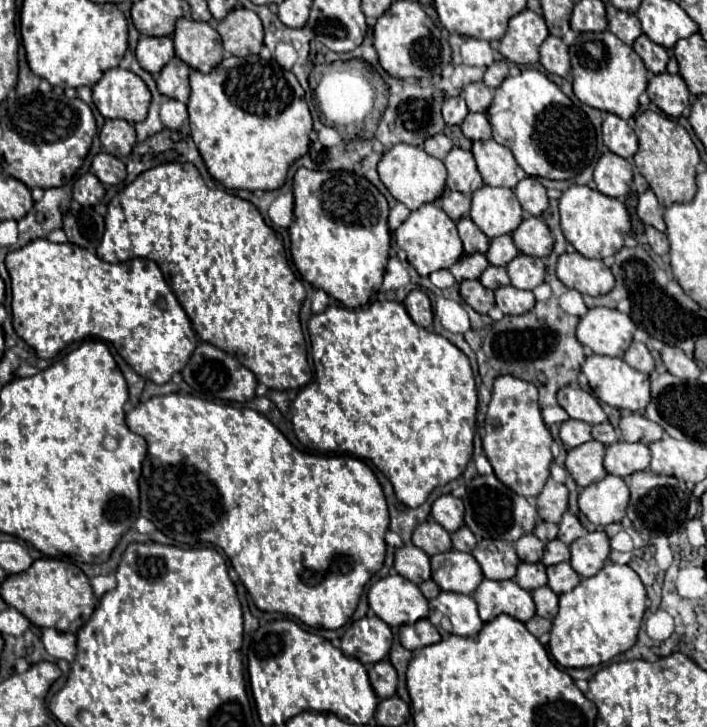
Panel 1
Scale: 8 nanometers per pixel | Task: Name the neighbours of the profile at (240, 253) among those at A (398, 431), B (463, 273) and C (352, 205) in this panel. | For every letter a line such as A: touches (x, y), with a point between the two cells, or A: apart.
A: touches (312, 376)
B: apart
C: touches (290, 262)

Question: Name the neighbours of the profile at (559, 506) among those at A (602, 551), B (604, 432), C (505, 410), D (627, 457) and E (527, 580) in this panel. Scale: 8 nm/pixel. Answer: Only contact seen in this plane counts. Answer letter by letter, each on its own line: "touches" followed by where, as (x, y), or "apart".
A: apart
B: apart
C: touches (542, 489)
D: apart
E: apart

